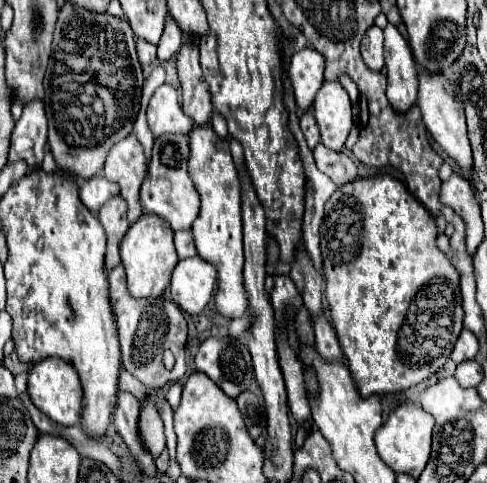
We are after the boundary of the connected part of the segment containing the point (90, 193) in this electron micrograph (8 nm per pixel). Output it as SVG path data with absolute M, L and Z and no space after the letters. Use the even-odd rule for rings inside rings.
M105 176L89 178L81 184L81 200L93 214L99 214L101 206L113 196L119 196L119 186L109 182Z

